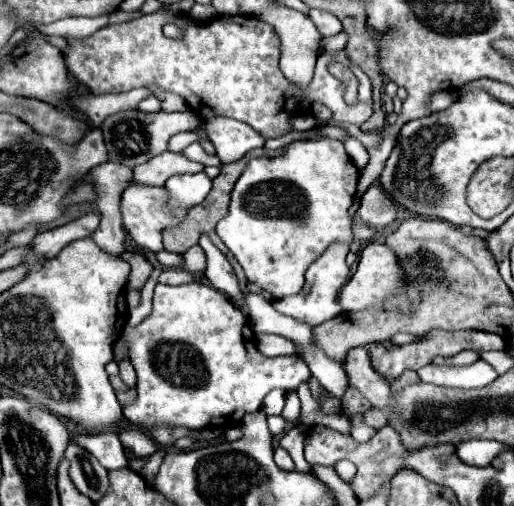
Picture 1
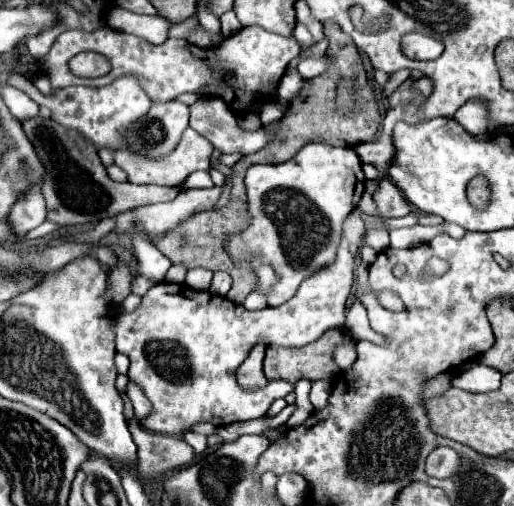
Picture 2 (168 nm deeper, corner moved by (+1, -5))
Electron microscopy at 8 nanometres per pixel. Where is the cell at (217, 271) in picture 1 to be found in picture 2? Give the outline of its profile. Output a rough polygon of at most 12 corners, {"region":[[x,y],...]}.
{"region":[[215,272],[211,292],[225,296],[231,288],[231,276]]}

